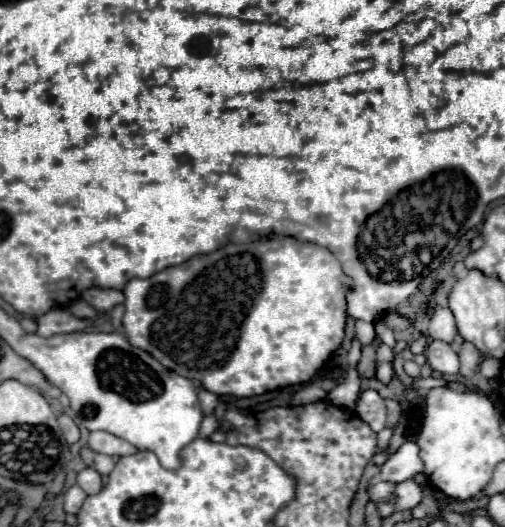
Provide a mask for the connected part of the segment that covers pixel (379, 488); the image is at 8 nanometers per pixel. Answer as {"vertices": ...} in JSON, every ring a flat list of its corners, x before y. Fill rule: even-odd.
{"vertices":[[374,480,372,486,370,486,370,500,386,500,394,494,394,484,390,482,380,482,380,480]]}

